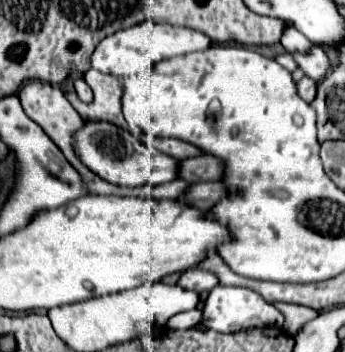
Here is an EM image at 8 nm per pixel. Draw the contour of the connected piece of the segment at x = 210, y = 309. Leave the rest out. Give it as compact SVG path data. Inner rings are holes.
M214 287L204 303L202 309L202 327L220 331L220 333L236 333L240 329L252 329L252 327L282 327L284 315L268 301L264 301L256 291L244 289L244 287Z

